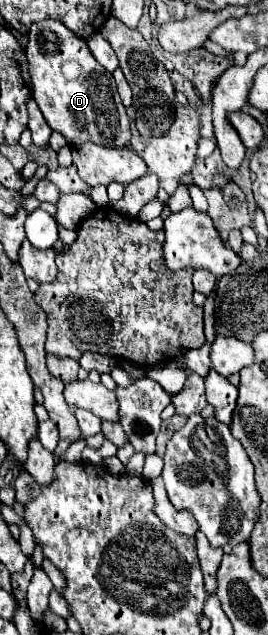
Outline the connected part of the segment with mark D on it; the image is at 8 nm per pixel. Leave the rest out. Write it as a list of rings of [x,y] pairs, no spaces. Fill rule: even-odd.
[[[49,19],[33,23],[27,37],[29,37],[29,45],[27,45],[25,53],[27,53],[27,63],[29,63],[33,97],[39,105],[47,125],[53,131],[59,131],[67,139],[69,145],[83,145],[85,141],[91,141],[91,143],[103,145],[103,147],[125,147],[131,139],[129,117],[125,113],[125,105],[121,103],[113,75],[107,73],[107,69],[103,69],[95,61],[95,57],[91,57],[91,51],[87,49],[85,39],[71,33],[59,21],[49,21]]]

